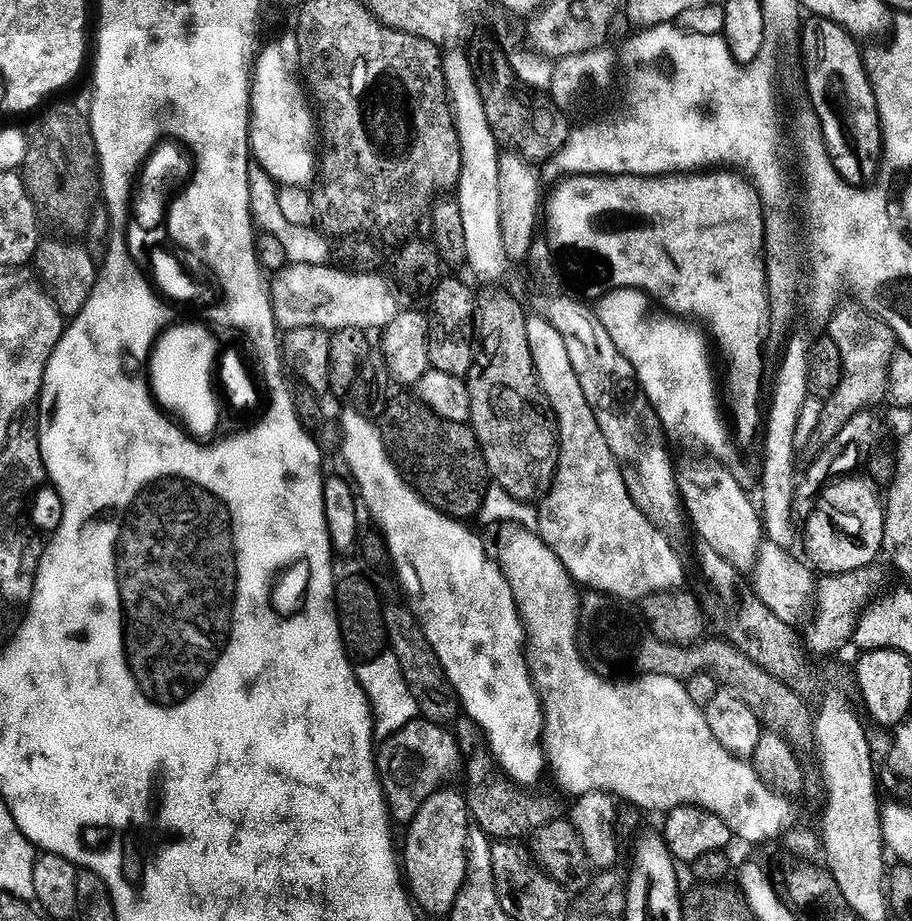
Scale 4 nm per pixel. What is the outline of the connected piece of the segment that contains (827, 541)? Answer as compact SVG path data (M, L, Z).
M862 472L849 475L848 477L852 482L868 482L872 486L872 508L868 508L868 502L864 498L864 506L858 512L860 514L874 514L874 536L872 536L872 532L870 532L870 535L868 532L863 532L859 535L858 540L860 542L858 544L852 537L836 528L835 517L830 505L826 503L817 505L802 526L800 558L812 571L819 575L822 573L822 576L838 576L840 573L864 568L879 561L879 558L883 555L886 511L881 485L873 475Z

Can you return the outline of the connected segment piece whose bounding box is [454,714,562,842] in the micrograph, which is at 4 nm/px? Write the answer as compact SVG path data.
M461 715L455 721L454 735L460 743L462 776L463 779L468 779L468 811L475 827L480 828L493 841L519 841L561 815L558 801L551 800L548 796L527 796L520 789L523 787L514 783L511 775L498 763L497 757L492 755L488 737L468 715Z

